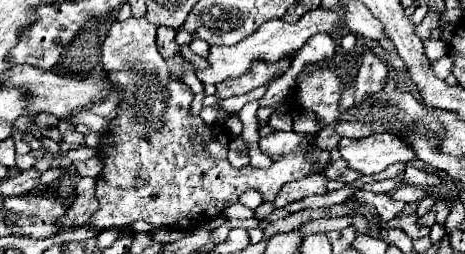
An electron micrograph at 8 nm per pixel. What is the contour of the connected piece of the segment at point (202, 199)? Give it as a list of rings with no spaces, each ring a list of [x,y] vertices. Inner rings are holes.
[[[129,18],[111,26],[109,36],[101,46],[101,66],[109,82],[119,90],[121,104],[117,108],[117,116],[109,122],[109,128],[101,134],[101,140],[97,144],[97,156],[103,162],[103,170],[97,176],[99,210],[89,218],[89,226],[97,232],[119,228],[135,220],[145,220],[151,226],[165,228],[197,228],[205,222],[211,222],[215,216],[221,216],[223,210],[229,204],[237,202],[239,196],[249,188],[259,190],[263,194],[263,200],[273,200],[283,184],[317,174],[331,162],[331,154],[325,150],[317,150],[313,142],[309,144],[309,148],[305,148],[305,152],[289,156],[283,154],[266,170],[253,166],[233,168],[227,160],[227,146],[231,136],[225,134],[223,126],[209,126],[201,116],[191,116],[189,110],[193,92],[187,84],[169,76],[169,68],[155,46],[155,26],[149,24],[147,18]]]

